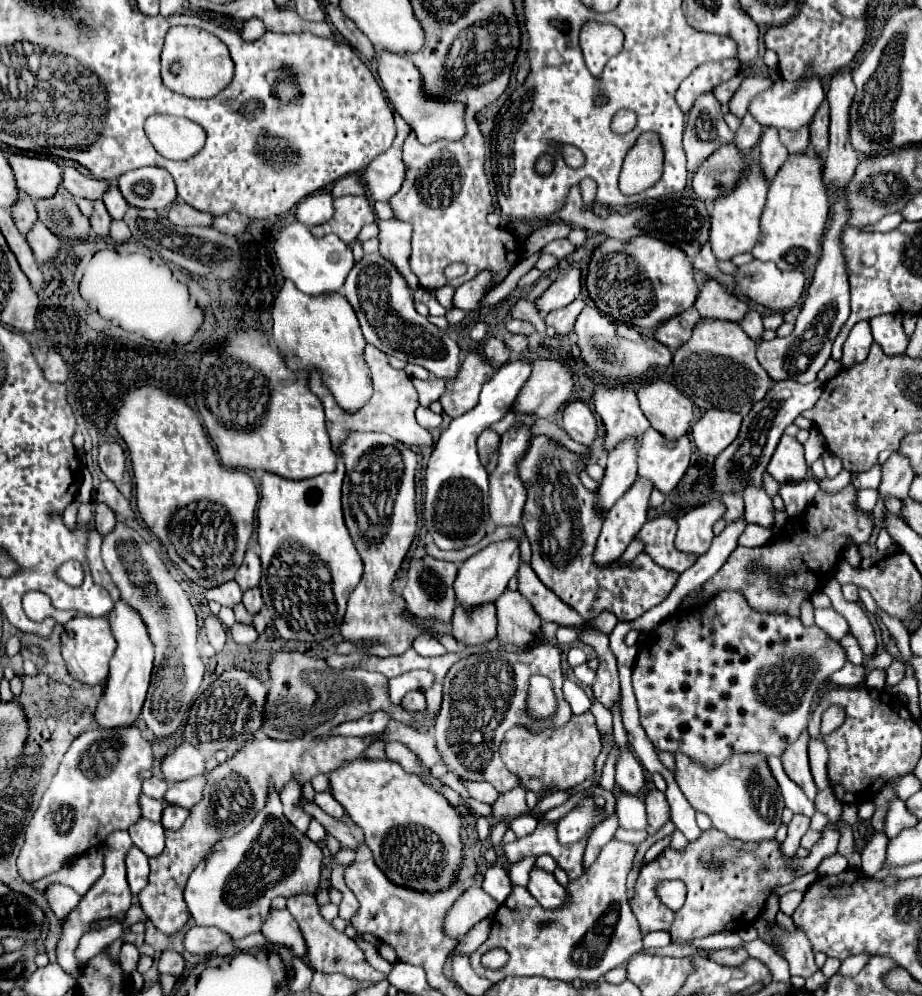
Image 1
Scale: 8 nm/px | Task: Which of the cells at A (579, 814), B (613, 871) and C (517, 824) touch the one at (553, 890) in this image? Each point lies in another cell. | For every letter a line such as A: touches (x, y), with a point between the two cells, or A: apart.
A: apart
B: touches (550, 909)
C: apart

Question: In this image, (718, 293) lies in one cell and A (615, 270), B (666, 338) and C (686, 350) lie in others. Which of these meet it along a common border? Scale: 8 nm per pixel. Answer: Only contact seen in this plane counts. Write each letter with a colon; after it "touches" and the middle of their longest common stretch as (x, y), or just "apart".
A: touches (696, 296)
B: touches (697, 312)
C: touches (720, 319)

